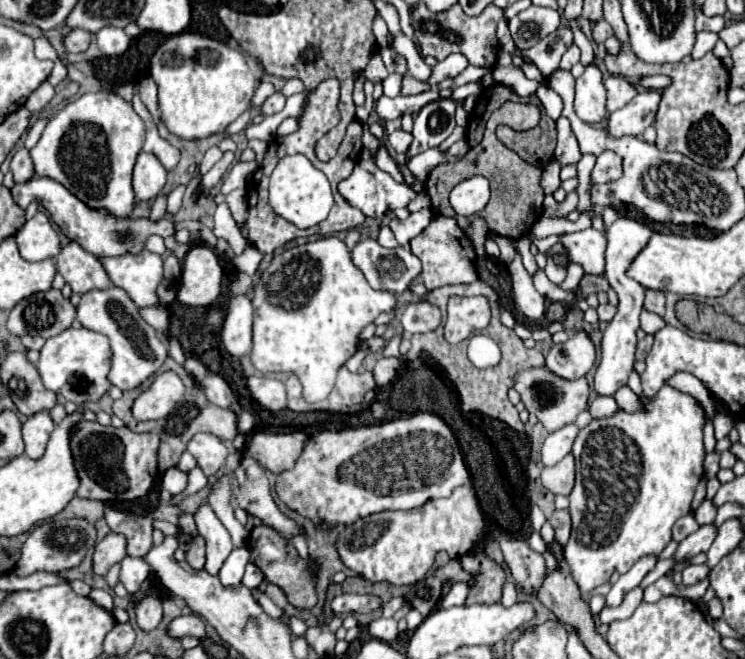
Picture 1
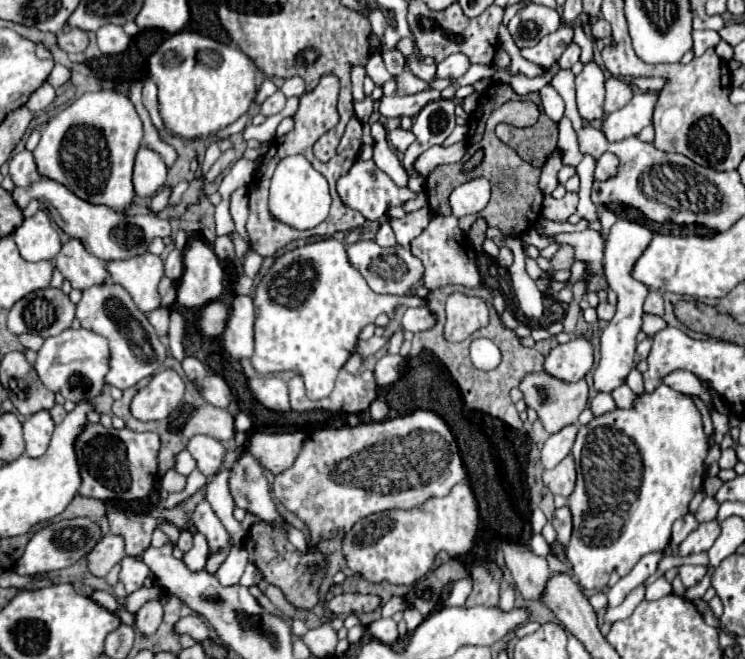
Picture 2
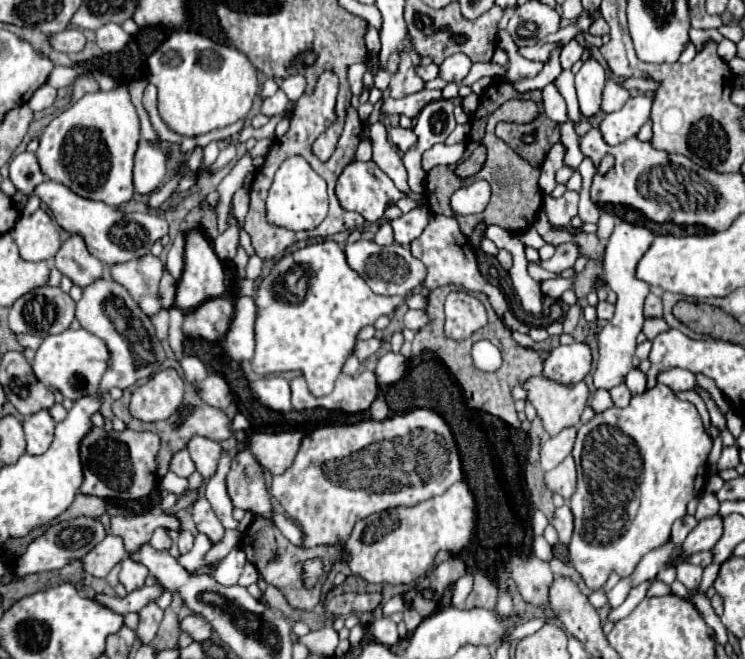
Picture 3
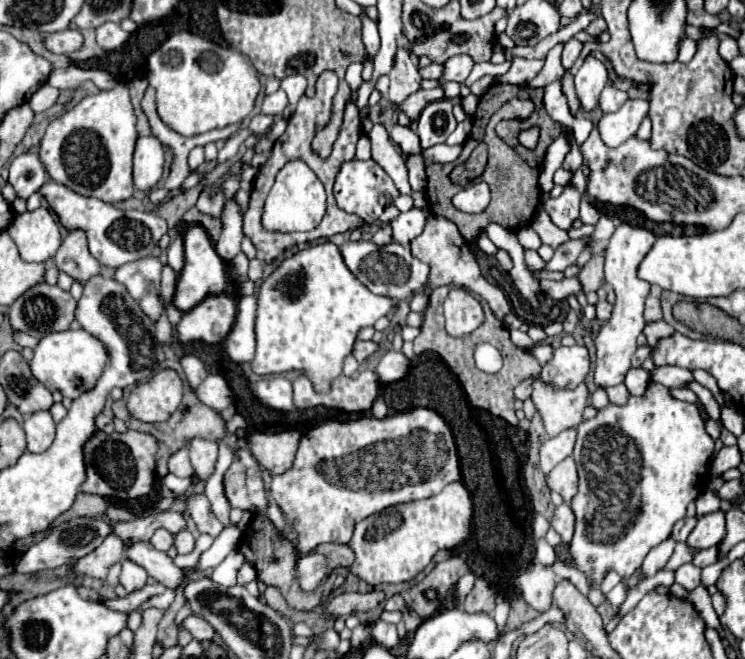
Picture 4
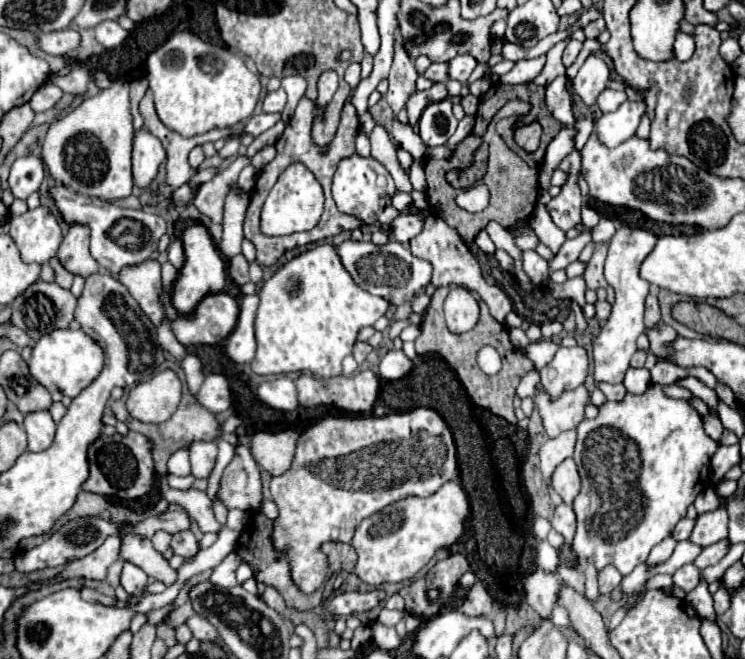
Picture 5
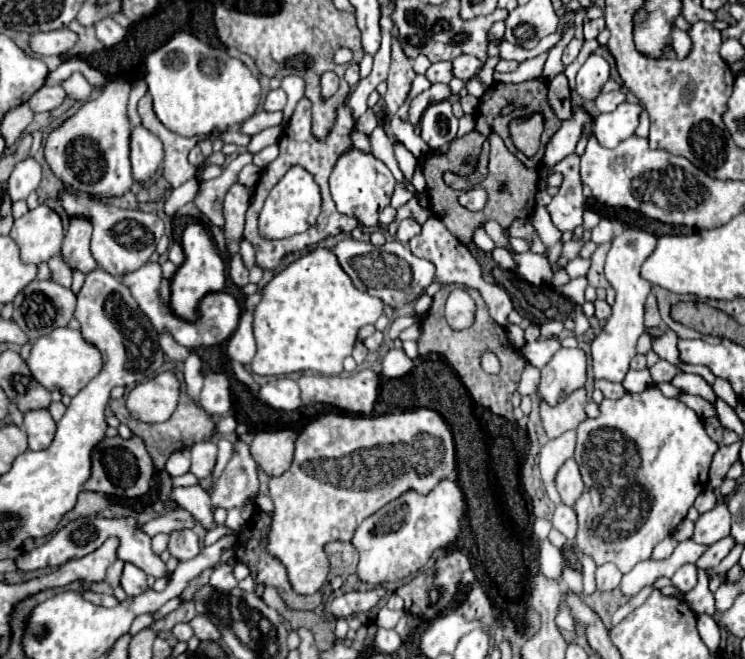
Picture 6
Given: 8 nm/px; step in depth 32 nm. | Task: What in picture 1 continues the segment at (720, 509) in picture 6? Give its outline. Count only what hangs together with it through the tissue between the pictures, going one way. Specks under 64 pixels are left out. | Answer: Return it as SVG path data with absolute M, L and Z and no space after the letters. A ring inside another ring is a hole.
M704 524L700 526L696 532L692 532L686 540L680 542L678 550L676 550L676 558L688 558L700 552L708 552L708 548L712 546L714 538L716 538L716 526L714 524Z

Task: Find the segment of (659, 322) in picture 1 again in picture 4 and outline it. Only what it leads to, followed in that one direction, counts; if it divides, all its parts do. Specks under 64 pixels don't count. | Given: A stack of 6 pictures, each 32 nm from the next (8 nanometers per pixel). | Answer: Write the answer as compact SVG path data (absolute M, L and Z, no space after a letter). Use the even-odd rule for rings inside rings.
M658 320L652 324L647 324L643 330L643 334L647 338L650 348L654 348L662 338L668 338L674 334L674 328L670 324L666 324L664 320Z

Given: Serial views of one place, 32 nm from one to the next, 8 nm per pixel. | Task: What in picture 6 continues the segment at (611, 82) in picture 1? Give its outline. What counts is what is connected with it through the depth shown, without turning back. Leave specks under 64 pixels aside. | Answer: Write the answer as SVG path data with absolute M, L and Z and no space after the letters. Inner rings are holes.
M608 92L608 94L600 94L598 98L596 98L596 108L600 110L600 112L612 112L618 104L622 104L626 100L626 96L624 96L624 92Z

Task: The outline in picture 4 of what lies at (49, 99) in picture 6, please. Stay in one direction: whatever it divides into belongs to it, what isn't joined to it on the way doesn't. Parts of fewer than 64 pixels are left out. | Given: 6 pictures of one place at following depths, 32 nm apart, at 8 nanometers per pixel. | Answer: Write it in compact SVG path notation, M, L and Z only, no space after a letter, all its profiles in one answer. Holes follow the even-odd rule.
M42 84L42 86L34 92L34 96L30 98L28 104L32 106L34 112L44 112L44 110L48 110L50 106L56 104L58 96L60 96L60 90L58 90L58 88L54 88L54 86L50 86L50 84Z

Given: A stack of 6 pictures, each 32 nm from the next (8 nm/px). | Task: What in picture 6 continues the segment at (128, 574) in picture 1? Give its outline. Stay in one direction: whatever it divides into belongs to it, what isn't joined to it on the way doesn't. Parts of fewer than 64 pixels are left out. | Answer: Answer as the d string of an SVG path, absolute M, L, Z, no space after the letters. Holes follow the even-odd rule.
M128 562L128 564L124 566L124 572L122 572L122 588L124 588L124 592L126 592L130 598L142 594L144 590L148 590L146 574L144 574L138 566L132 566L132 564Z

